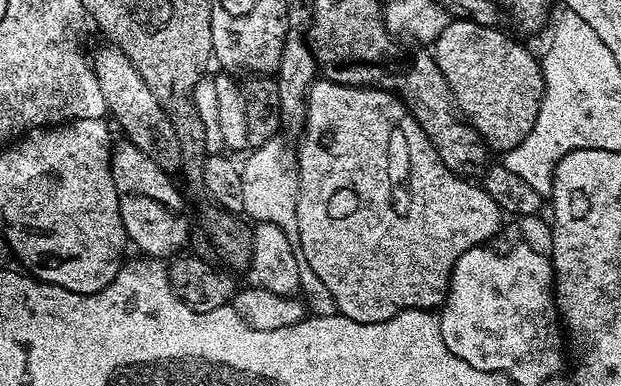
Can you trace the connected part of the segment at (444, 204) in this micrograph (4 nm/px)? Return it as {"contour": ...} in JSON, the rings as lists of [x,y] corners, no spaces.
{"contour":[[[317,80],[308,90],[308,111],[304,121],[304,129],[299,135],[300,151],[294,154],[294,166],[299,175],[299,194],[297,196],[298,243],[299,253],[305,267],[314,270],[314,276],[326,284],[330,296],[334,296],[334,304],[339,313],[345,314],[355,322],[381,322],[390,320],[403,310],[435,311],[443,307],[448,298],[448,285],[454,272],[454,264],[462,252],[475,246],[491,243],[492,237],[505,225],[506,214],[498,204],[485,192],[484,187],[467,177],[455,174],[438,156],[434,144],[418,128],[414,116],[404,107],[397,95],[390,90],[378,90],[371,86],[347,86],[327,80]]]}

